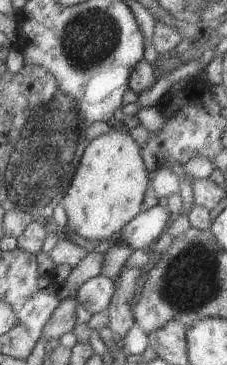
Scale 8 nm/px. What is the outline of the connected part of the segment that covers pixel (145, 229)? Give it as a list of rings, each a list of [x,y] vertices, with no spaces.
[[[156,204],[156,206],[136,214],[109,239],[114,240],[114,243],[117,244],[124,242],[133,251],[149,248],[155,244],[162,230],[165,230],[166,220],[171,216],[168,212],[167,206]]]

